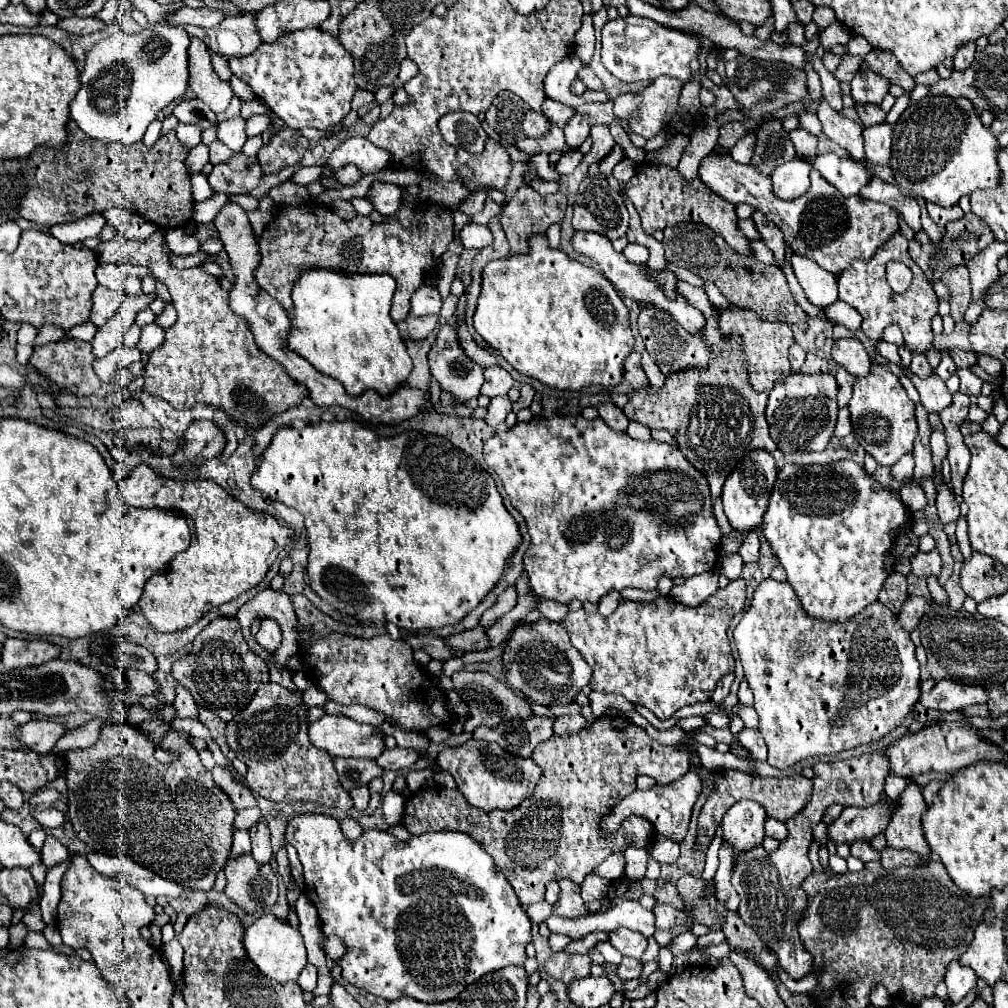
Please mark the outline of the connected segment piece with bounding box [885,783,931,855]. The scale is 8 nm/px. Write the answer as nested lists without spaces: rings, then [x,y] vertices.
[[[909,783],[901,795],[903,795],[903,807],[895,811],[895,819],[891,819],[891,825],[885,831],[887,847],[899,851],[907,849],[917,855],[929,855],[931,849],[925,841],[923,827],[921,827],[921,815],[927,809],[921,795],[921,787]]]

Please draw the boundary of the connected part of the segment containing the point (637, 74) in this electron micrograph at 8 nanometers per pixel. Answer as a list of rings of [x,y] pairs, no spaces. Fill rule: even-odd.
[[[617,17],[607,21],[601,31],[601,61],[621,81],[627,83],[649,83],[659,75],[671,75],[677,79],[691,79],[689,61],[699,53],[699,41],[693,35],[667,29],[645,17]]]

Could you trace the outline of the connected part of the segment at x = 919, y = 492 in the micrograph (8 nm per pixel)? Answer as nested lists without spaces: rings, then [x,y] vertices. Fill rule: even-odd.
[[[913,481],[913,483],[903,483],[903,487],[899,489],[899,493],[901,493],[901,501],[903,501],[907,507],[915,509],[915,511],[927,505],[925,493],[923,493],[923,489],[921,489],[915,481]]]

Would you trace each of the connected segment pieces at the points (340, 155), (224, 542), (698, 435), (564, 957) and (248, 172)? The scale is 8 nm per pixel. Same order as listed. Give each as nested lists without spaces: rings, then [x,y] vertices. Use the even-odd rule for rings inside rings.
[[[349,137],[345,139],[327,159],[327,165],[337,171],[341,167],[345,167],[347,163],[357,165],[365,175],[377,173],[377,171],[385,171],[385,167],[389,165],[389,153],[375,147],[369,139],[365,137]]]
[[[137,465],[133,469],[133,473],[123,481],[121,499],[129,507],[137,507],[137,509],[139,507],[149,507],[149,509],[159,507],[165,511],[179,513],[187,519],[191,530],[189,551],[183,551],[177,555],[177,559],[173,559],[167,577],[163,573],[153,575],[147,581],[145,591],[137,603],[141,613],[145,615],[145,619],[157,631],[165,631],[165,633],[187,629],[193,623],[197,623],[209,609],[219,607],[231,599],[237,599],[241,593],[257,587],[263,581],[263,577],[267,575],[267,571],[271,569],[271,565],[275,563],[277,555],[285,549],[287,539],[293,535],[291,527],[283,527],[269,513],[257,513],[257,511],[247,509],[245,505],[241,505],[237,499],[233,499],[225,489],[221,489],[213,481],[189,481],[189,483],[171,481],[171,479],[163,479],[163,477],[155,475],[155,471],[151,471],[151,467],[143,467],[143,465]]]
[[[679,281],[679,291],[691,301],[693,307],[707,313],[707,339],[715,359],[705,369],[687,369],[675,375],[667,375],[665,387],[659,391],[653,387],[631,391],[631,399],[623,413],[629,421],[643,423],[649,429],[669,431],[677,439],[683,457],[709,481],[711,499],[715,501],[721,495],[725,479],[747,455],[747,451],[775,451],[777,445],[769,437],[769,427],[765,421],[767,393],[759,393],[747,383],[747,365],[743,363],[741,351],[743,343],[739,343],[735,337],[723,341],[717,329],[717,313],[703,287]]]
[[[559,951],[545,961],[545,971],[551,977],[563,981],[565,985],[571,985],[571,979],[587,977],[591,973],[591,959],[587,955],[579,957],[579,955],[569,955],[565,951]]]
[[[237,153],[237,157],[231,157],[229,161],[215,165],[211,175],[207,177],[207,181],[215,193],[241,195],[241,193],[249,193],[253,187],[257,187],[261,175],[263,173],[261,173],[259,161],[255,157]]]

